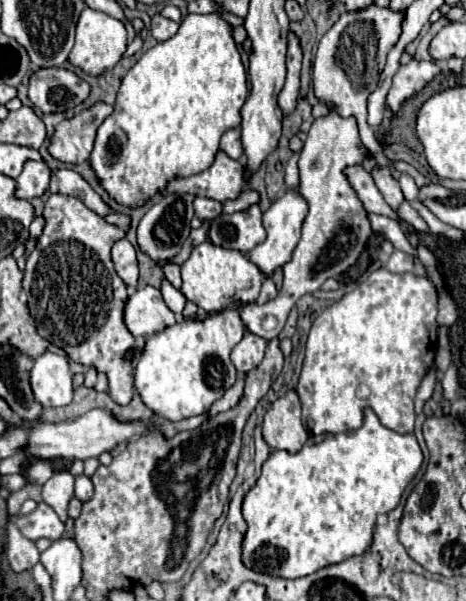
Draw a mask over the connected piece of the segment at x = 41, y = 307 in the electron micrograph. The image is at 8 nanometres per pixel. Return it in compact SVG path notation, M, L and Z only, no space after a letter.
M65 194L47 198L43 218L43 234L27 258L23 276L23 290L29 296L29 312L37 324L37 334L63 348L73 362L103 372L109 380L111 400L125 406L133 398L133 364L129 354L135 348L135 340L123 320L129 298L127 286L111 260L111 246L125 238L125 232L103 222L79 198Z

